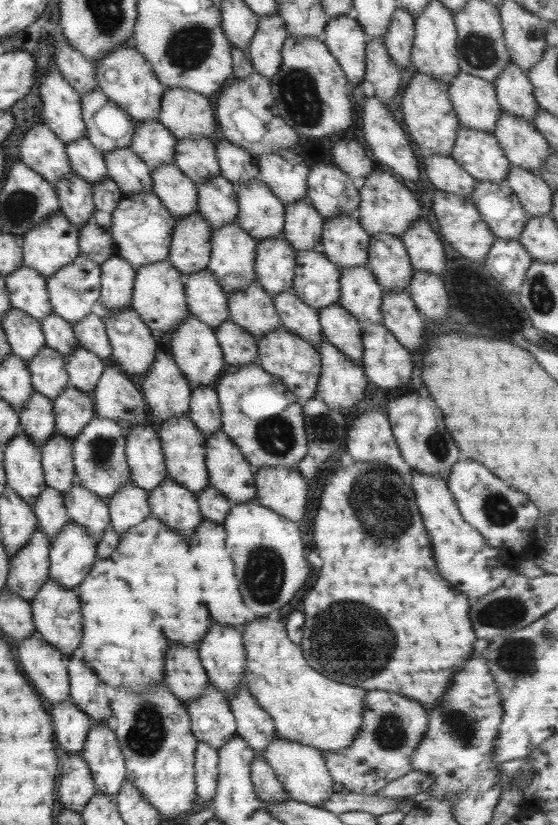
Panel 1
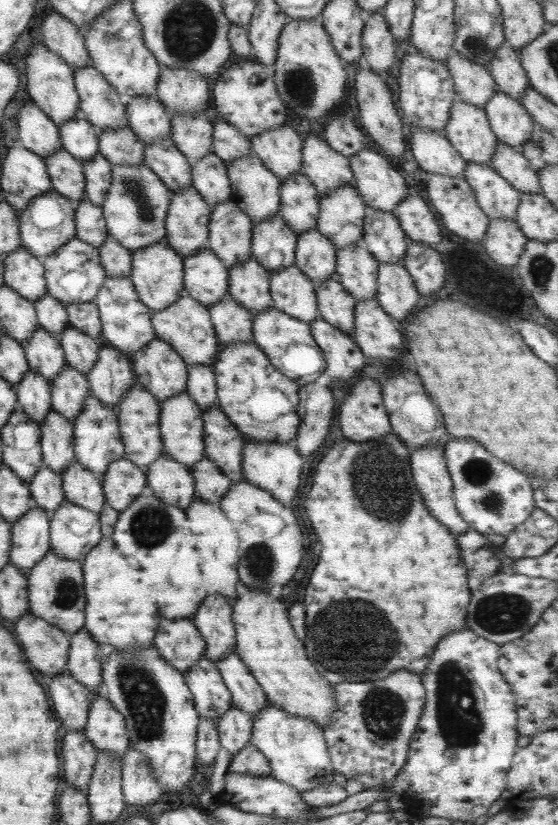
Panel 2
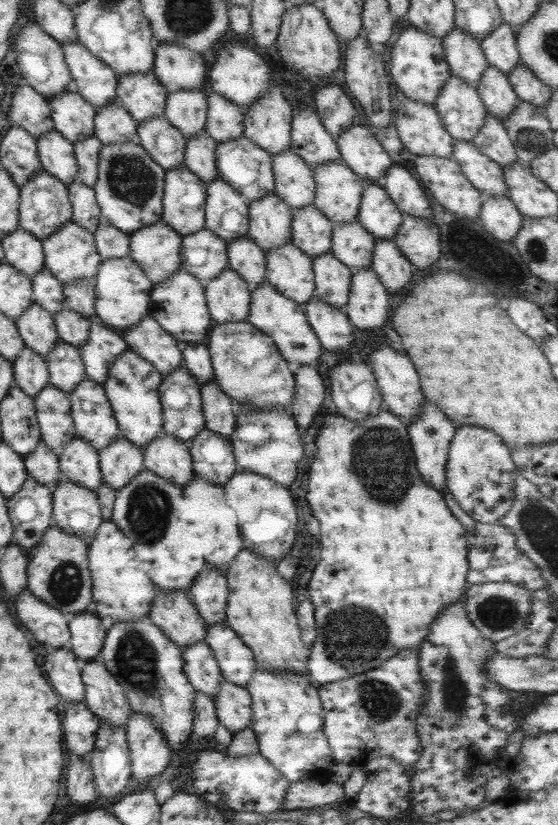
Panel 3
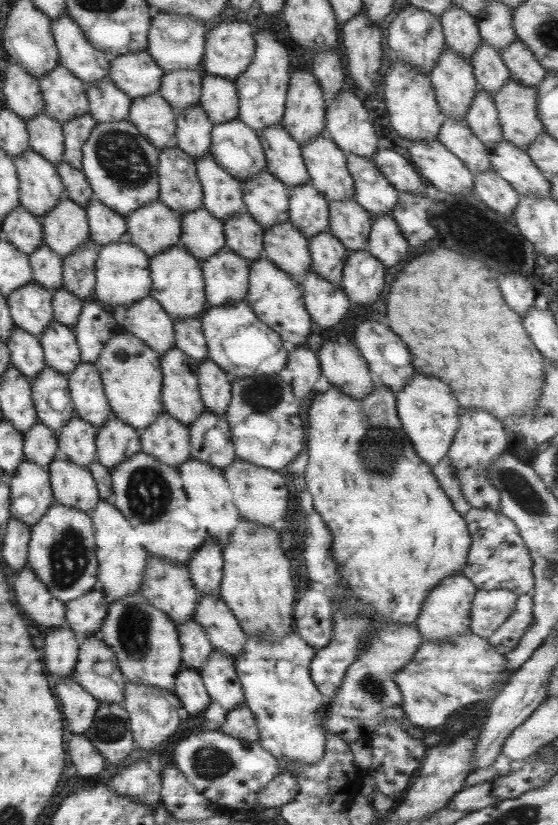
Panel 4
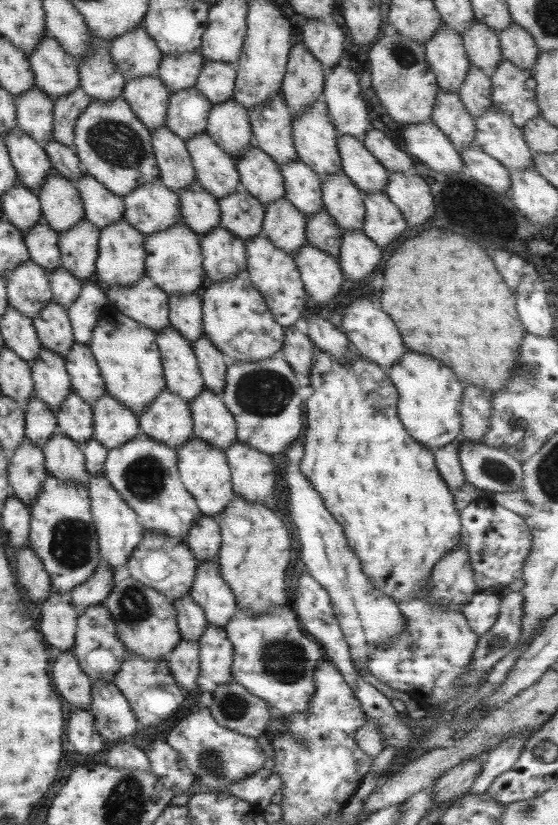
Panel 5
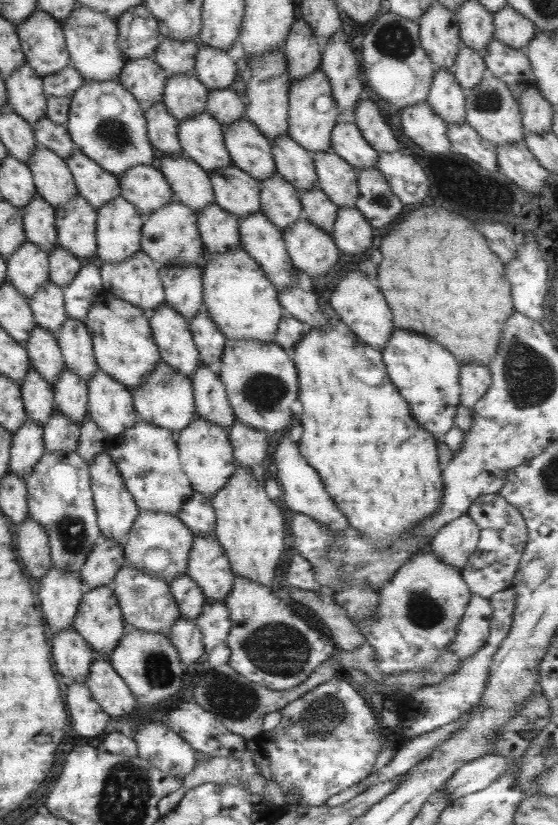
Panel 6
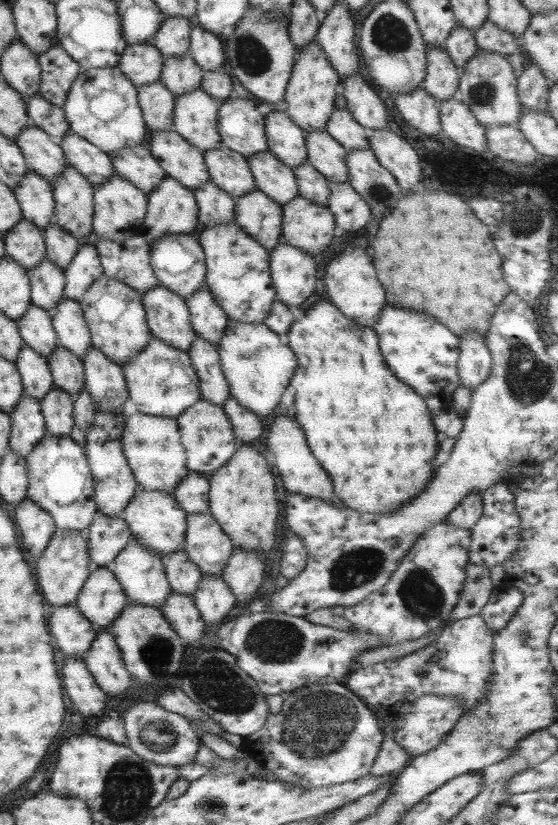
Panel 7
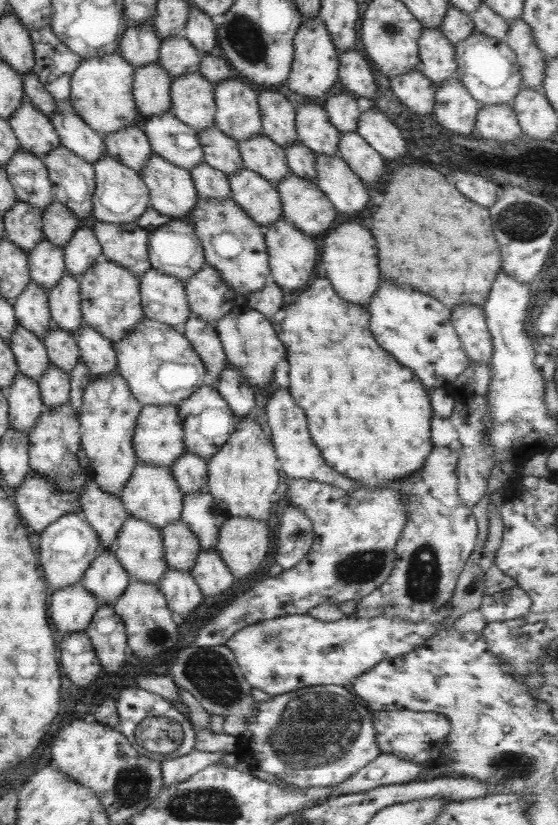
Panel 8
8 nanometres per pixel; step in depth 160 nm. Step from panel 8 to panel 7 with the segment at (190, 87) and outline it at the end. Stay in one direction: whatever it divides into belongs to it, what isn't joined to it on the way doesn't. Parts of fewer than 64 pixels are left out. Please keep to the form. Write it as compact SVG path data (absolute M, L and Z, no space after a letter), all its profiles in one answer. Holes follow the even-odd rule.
M204 90L175 96L172 112L174 131L201 153L222 145L217 132L217 111L221 102L211 98Z

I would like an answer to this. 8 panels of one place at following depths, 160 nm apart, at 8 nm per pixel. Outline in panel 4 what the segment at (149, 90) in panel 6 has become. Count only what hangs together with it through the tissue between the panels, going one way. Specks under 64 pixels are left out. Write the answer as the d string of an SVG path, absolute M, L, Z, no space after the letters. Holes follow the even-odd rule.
M154 92L130 101L128 121L158 150L175 148L175 112Z

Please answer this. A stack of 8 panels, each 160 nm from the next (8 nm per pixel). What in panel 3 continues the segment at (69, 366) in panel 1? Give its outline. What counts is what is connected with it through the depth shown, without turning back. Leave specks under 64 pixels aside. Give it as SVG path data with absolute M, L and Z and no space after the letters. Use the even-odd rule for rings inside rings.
M63 307L57 315L53 315L54 327L57 331L58 340L66 342L69 346L75 346L78 351L87 340L90 320L77 315L73 311Z

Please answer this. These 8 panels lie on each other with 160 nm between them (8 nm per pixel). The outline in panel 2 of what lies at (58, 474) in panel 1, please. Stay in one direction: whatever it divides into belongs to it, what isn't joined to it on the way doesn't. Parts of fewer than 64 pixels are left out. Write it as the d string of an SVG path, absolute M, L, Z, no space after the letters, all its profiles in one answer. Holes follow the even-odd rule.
M50 408L40 430L40 460L59 475L74 461L72 451L72 423Z

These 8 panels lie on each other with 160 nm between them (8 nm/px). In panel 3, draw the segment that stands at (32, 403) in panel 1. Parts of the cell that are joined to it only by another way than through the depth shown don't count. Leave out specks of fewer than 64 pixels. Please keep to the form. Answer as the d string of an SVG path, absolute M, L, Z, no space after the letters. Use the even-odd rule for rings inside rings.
M24 346L12 364L12 384L33 398L48 384L47 379L46 359Z

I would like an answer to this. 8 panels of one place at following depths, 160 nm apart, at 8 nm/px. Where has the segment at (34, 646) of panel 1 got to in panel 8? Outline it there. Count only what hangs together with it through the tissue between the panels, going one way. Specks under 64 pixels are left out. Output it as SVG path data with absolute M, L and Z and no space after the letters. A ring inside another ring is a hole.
M29 472L15 489L13 498L17 514L34 534L65 513L78 513L80 504L76 492L58 488L46 476Z

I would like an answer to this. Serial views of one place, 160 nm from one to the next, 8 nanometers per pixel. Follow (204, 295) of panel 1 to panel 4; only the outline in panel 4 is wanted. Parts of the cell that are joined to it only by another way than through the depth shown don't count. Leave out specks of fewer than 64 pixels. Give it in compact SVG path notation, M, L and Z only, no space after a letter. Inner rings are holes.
M203 206L181 215L179 243L199 263L223 249L223 223Z

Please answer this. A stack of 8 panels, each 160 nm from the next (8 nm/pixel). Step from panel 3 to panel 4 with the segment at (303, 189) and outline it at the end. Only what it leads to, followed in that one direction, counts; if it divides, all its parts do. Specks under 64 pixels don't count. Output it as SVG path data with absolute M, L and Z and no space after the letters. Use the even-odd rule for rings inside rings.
M272 124L257 132L266 170L285 187L293 188L310 181L300 153L300 144L280 125Z

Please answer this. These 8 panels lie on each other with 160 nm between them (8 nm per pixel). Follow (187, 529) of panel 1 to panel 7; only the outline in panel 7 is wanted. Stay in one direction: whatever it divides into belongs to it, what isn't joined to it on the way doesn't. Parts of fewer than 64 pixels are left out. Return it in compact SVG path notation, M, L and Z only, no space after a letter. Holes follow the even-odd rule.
M154 336L149 339L141 352L121 364L121 368L128 392L128 399L123 407L124 417L141 412L149 416L175 419L200 398L197 375L188 353L181 352ZM169 376L171 376L171 386L167 384Z

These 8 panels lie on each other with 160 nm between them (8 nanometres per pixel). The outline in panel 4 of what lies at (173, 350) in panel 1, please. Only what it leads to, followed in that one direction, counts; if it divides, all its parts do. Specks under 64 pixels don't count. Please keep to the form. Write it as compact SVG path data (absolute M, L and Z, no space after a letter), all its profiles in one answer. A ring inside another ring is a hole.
M181 243L169 247L149 258L149 296L154 298L171 320L199 317L207 308L204 297L204 280L199 260L191 256Z

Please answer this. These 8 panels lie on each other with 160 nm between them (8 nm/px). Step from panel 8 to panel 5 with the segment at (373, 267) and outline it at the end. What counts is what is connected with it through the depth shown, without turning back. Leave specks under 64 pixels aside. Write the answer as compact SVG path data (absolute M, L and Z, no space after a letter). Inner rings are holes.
M357 298L345 306L341 313L341 328L354 352L368 358L383 370L387 370L401 358L403 344L393 322L383 310L375 308L371 300Z

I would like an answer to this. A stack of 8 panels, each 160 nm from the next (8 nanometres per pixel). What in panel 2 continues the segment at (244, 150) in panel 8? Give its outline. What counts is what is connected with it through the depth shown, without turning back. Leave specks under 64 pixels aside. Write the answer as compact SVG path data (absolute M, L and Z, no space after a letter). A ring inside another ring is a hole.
M292 264L281 270L269 272L268 291L270 296L270 308L281 310L283 315L297 319L301 323L311 324L317 316L316 294L314 284Z

